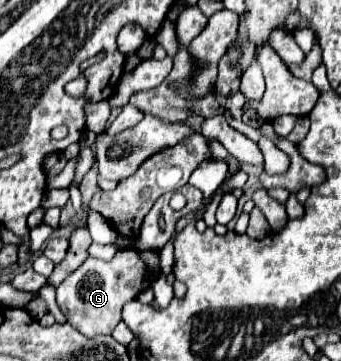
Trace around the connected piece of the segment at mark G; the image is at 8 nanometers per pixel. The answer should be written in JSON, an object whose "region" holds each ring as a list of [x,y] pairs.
{"region":[[[120,249],[112,261],[96,261],[88,257],[66,281],[56,289],[56,299],[66,315],[68,323],[76,327],[82,335],[110,335],[114,327],[122,321],[120,311],[126,301],[138,297],[140,291],[148,289],[160,275],[160,253],[158,251],[138,251],[138,249]]]}

